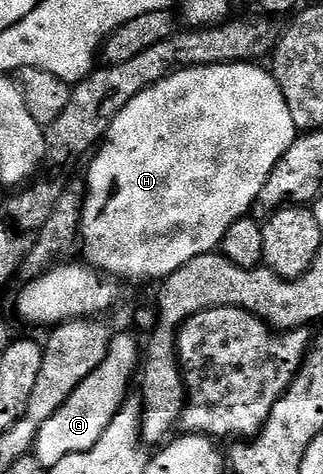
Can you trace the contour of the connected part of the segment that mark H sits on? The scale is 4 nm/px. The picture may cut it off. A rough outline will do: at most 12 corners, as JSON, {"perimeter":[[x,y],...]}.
{"perimeter":[[273,71],[171,72],[116,114],[80,252],[161,282],[298,139]]}

